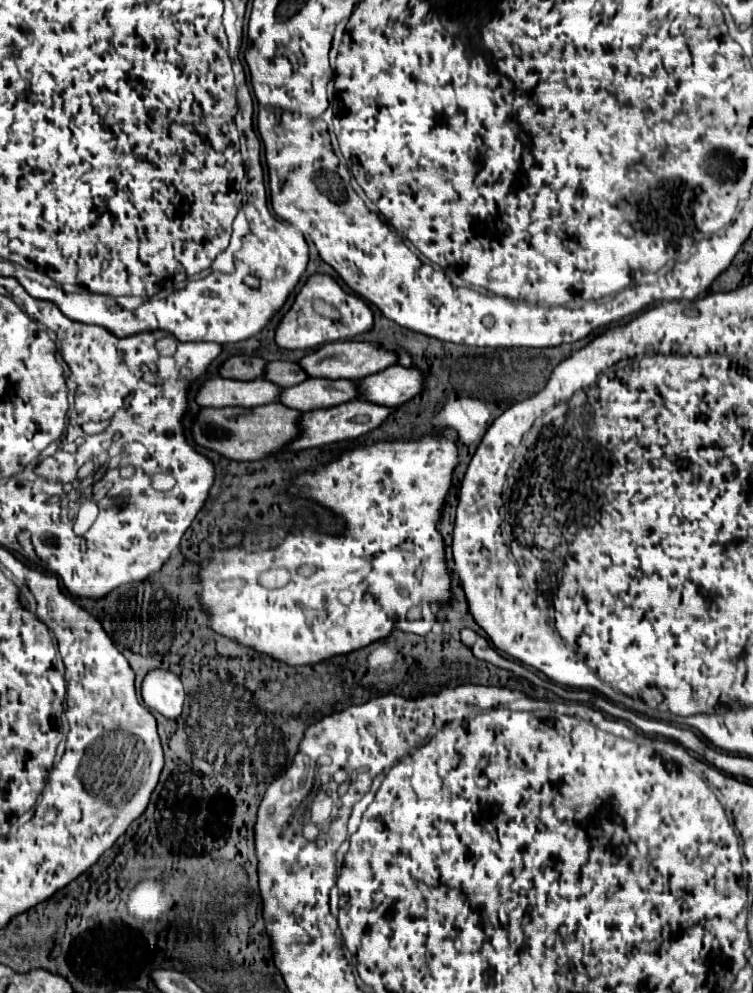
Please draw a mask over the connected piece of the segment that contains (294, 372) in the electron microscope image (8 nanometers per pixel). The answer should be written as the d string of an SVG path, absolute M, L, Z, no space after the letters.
M278 360L278 362L266 364L262 378L280 386L280 388L288 388L288 386L296 386L296 384L304 382L308 376L304 374L304 370L296 362Z

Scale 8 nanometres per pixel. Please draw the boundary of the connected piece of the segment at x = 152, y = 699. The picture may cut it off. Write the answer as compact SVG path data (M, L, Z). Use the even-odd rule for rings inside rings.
M156 668L148 672L142 682L142 698L148 708L160 712L162 716L178 718L186 700L186 692L174 672Z

